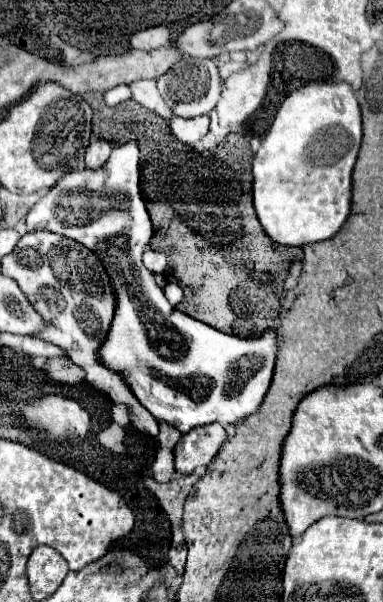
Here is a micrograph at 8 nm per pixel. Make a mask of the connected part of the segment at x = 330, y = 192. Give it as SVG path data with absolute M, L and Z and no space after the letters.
M310 82L286 96L252 158L254 208L272 242L306 246L340 230L350 214L350 176L360 140L360 106L350 84Z

